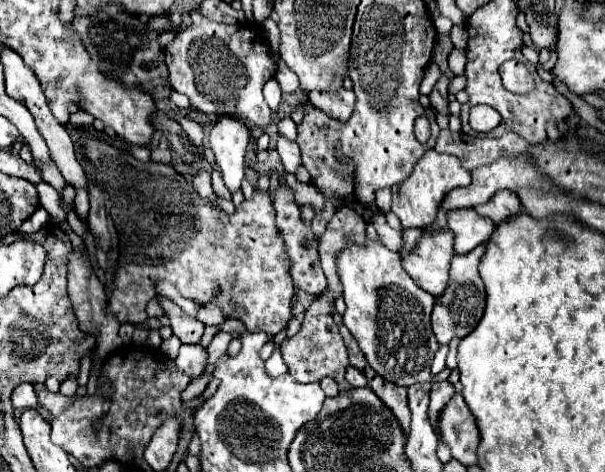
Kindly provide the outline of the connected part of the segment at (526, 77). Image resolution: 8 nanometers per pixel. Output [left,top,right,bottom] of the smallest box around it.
[500,60,534,94]

